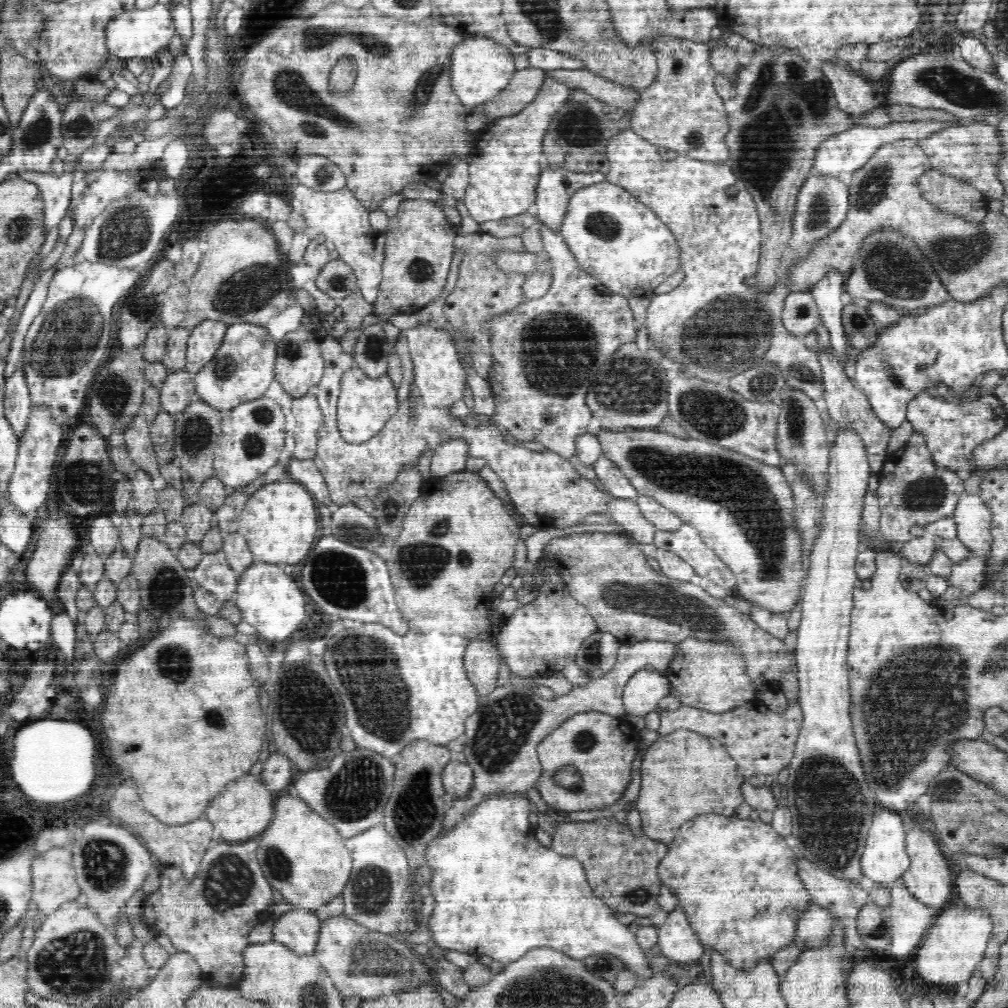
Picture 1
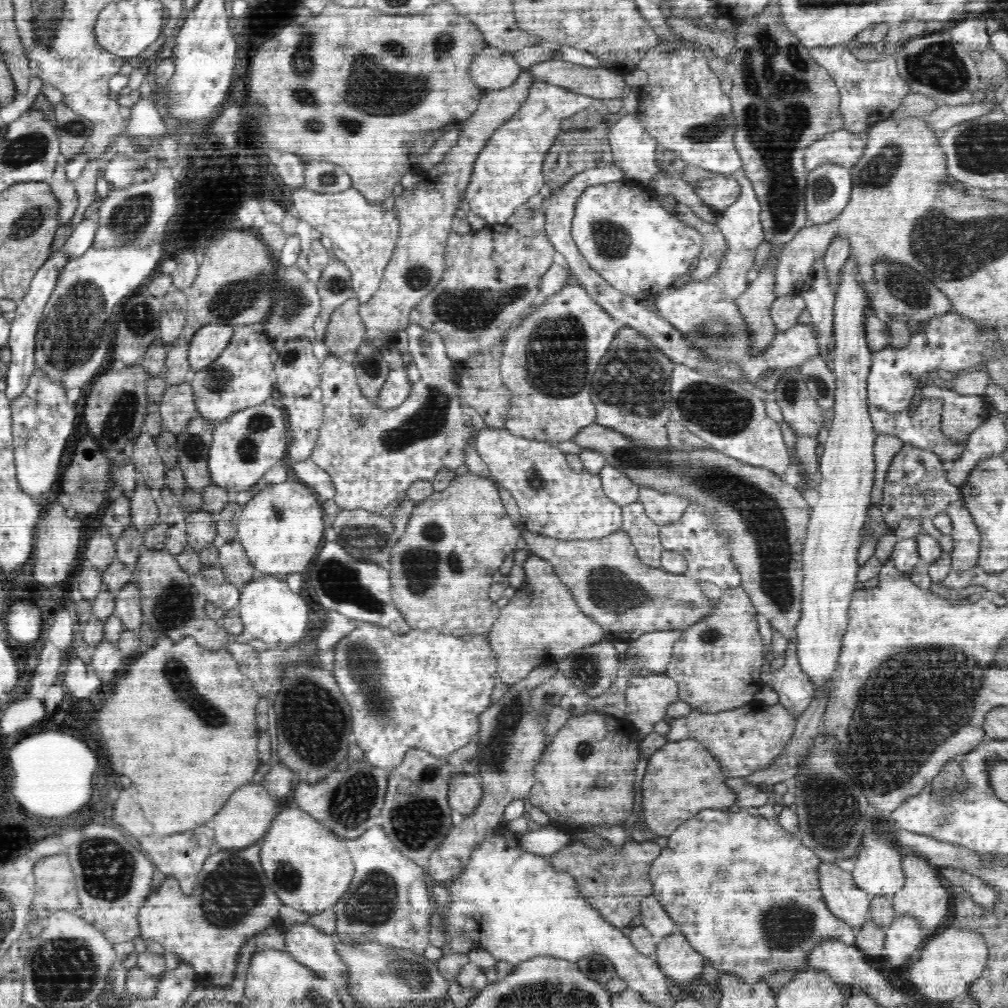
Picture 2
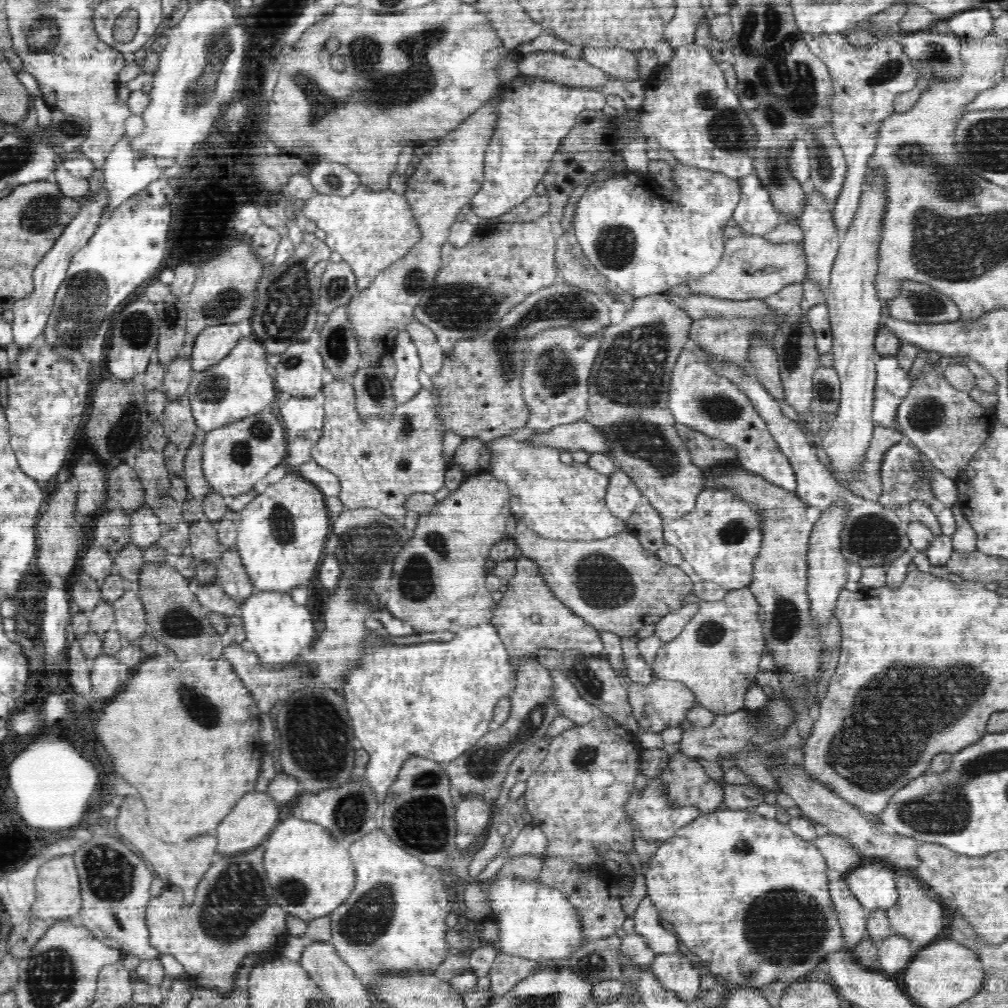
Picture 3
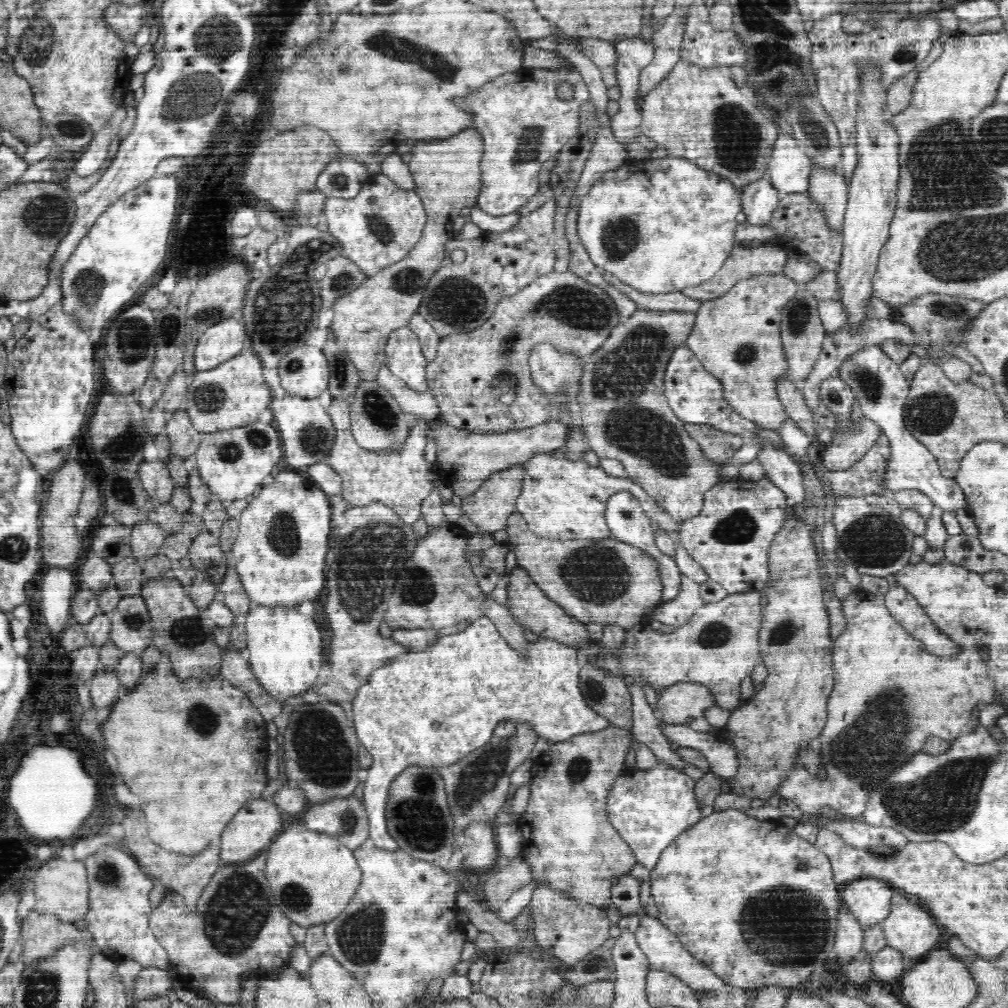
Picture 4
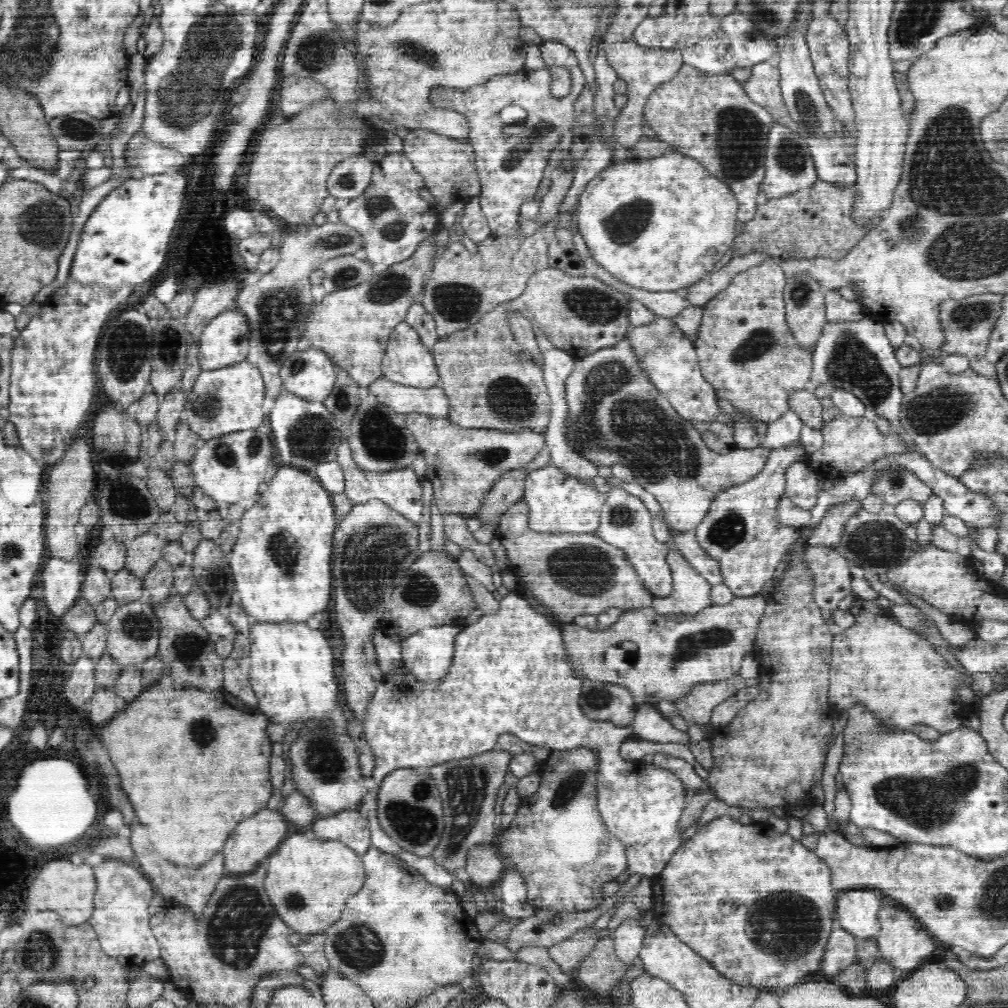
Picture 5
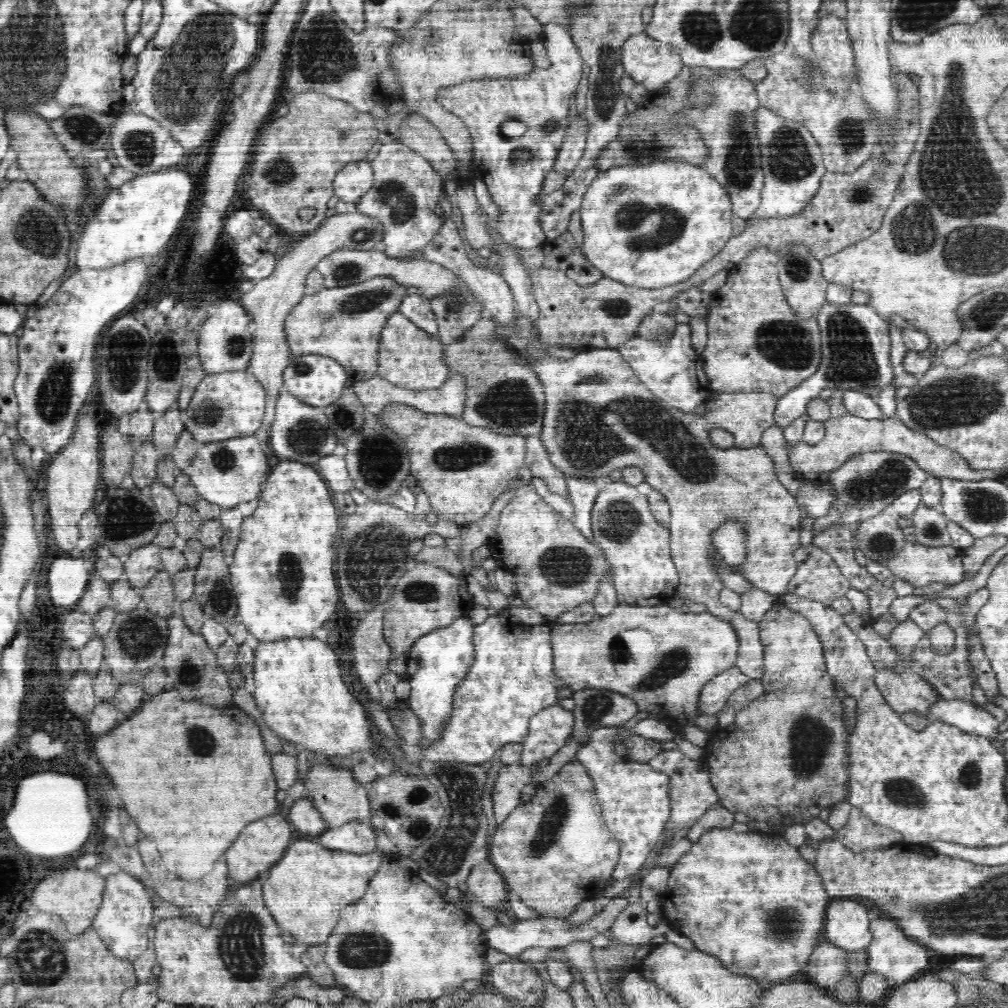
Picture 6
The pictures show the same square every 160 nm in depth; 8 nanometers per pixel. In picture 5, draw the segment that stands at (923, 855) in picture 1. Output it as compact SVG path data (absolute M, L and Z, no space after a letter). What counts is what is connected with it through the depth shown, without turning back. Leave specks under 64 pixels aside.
M883 904L878 913L878 921L880 921L880 930L875 941L879 958L889 964L889 967L896 969L899 976L905 977L917 971L928 960L928 956L934 952L934 946L937 946L928 931L921 926L920 921L912 917L912 913L908 913L906 909L897 905Z

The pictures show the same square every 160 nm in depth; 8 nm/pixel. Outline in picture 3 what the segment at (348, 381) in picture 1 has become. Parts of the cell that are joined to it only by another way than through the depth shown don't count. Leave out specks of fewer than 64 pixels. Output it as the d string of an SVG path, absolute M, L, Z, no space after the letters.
M408 331L397 333L391 352L397 373L391 380L391 390L397 404L408 402L422 387L418 381L421 360L417 346Z

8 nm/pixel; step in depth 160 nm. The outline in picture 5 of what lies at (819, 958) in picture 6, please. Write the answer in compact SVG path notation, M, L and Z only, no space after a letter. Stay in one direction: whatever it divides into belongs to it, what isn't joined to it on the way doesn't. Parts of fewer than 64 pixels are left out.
M840 927L834 928L825 948L824 959L820 963L822 972L834 978L841 971L851 967L858 961L856 944L856 938L852 935Z

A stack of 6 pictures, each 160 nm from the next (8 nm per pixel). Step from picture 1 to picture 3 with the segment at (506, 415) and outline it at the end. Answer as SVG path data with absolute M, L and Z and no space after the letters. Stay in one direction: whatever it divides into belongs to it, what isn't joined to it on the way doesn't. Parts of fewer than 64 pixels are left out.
M561 326L542 329L532 335L527 342L528 360L523 366L523 399L528 404L531 416L524 428L515 431L516 440L550 429L558 424L572 424L584 420L588 413L589 384L592 366L600 348L604 331L599 330L589 339L579 330Z

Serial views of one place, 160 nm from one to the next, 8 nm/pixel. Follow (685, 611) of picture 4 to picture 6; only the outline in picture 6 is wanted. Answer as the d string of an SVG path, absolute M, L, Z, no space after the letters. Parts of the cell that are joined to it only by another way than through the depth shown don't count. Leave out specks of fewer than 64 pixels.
M593 348L584 351L580 351L576 358L572 359L560 359L554 360L554 358L544 358L544 360L526 360L534 370L536 374L540 376L541 386L544 387L544 398L545 398L545 412L543 426L541 429L540 440L544 443L544 448L548 451L548 460L553 465L554 468L560 470L564 476L572 476L574 479L588 479L592 480L592 483L595 483L597 479L601 477L608 477L614 470L622 470L626 467L636 467L644 473L645 482L652 487L652 489L658 491L658 493L664 496L666 503L670 505L671 515L669 518L668 528L670 530L670 550L671 557L674 561L676 570L679 575L679 586L677 587L677 592L675 595L681 596L682 599L690 601L690 603L704 604L707 609L707 612L710 612L713 616L716 616L720 619L732 623L732 627L736 629L736 634L738 635L739 650L738 656L736 658L736 665L746 676L751 677L752 679L760 679L764 674L764 645L762 644L761 638L759 637L759 626L756 622L748 620L744 617L741 612L732 611L727 607L724 607L719 600L720 591L723 590L724 586L722 581L719 579L717 568L713 566L713 558L720 557L723 560L722 555L718 551L719 548L715 546L715 533L721 528L724 527L728 520L731 522L737 522L742 527L742 531L746 533L746 549L745 557L743 561L734 567L734 565L726 565L730 571L742 574L746 580L749 580L753 586L761 588L765 593L772 595L786 594L788 592L788 582L792 580L792 576L796 574L797 562L794 560L794 551L801 548L800 544L800 534L797 531L800 529L800 522L802 522L801 509L796 503L795 497L786 490L776 474L774 474L774 466L772 466L772 457L766 453L766 450L761 446L753 446L750 448L738 448L736 446L732 448L718 448L714 446L709 439L710 429L713 428L732 428L734 426L734 416L736 414L742 414L742 416L752 416L752 412L764 412L764 410L775 410L775 406L778 402L779 397L774 396L772 393L768 392L743 392L743 393L720 393L711 391L710 399L706 400L706 403L703 406L706 406L706 413L702 415L686 414L682 412L679 408L671 407L668 403L660 400L636 375L635 372L631 369L625 358L621 355L621 352L618 349L602 349L602 348Z

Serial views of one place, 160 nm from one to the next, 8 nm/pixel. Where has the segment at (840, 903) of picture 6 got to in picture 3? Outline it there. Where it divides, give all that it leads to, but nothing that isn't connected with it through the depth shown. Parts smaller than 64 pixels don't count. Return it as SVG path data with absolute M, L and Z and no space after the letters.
M884 862L863 864L855 868L845 882L852 891L853 898L868 911L888 910L896 904L899 895L896 890L896 869Z

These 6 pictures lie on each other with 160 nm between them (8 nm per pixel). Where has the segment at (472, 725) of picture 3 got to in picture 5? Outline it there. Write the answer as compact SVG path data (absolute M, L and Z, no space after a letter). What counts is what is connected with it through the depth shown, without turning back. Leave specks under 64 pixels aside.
M508 593L501 601L496 613L478 618L474 624L462 625L462 632L455 640L454 660L448 671L448 680L440 692L428 692L420 684L412 684L408 669L401 667L387 672L379 684L374 698L368 706L366 718L360 722L368 746L374 751L375 767L370 776L370 789L363 798L368 810L368 826L371 831L371 846L381 851L399 856L409 867L422 873L429 883L450 889L456 880L466 880L464 872L452 873L438 865L432 857L423 857L400 850L390 836L386 835L377 819L377 789L381 781L390 772L402 767L411 767L419 771L436 764L450 762L466 757L487 754L494 750L498 736L512 733L535 747L547 751L574 751L576 748L588 748L597 756L597 807L607 829L626 847L628 864L624 872L615 880L625 882L631 874L643 874L654 878L659 875L672 853L683 843L682 831L678 822L686 806L686 794L680 779L672 771L652 765L645 768L640 761L626 761L619 755L624 741L634 734L632 725L618 726L612 722L592 720L580 710L580 694L583 680L576 678L565 662L564 643L561 642L561 630L553 625L526 598Z

